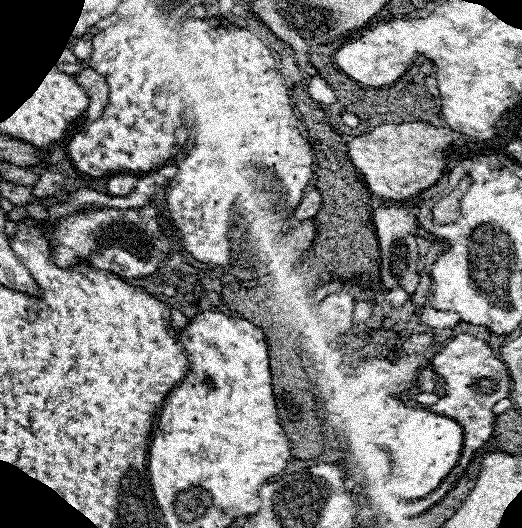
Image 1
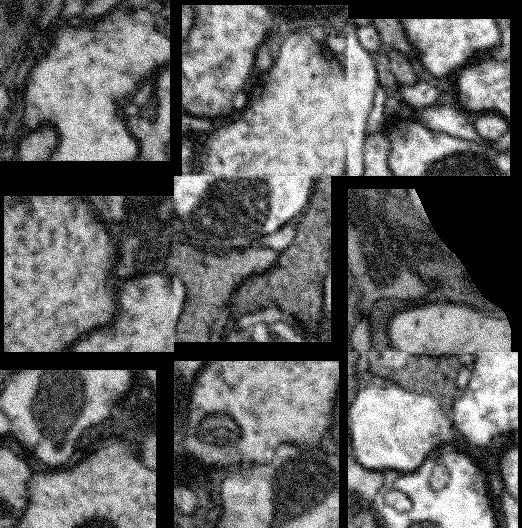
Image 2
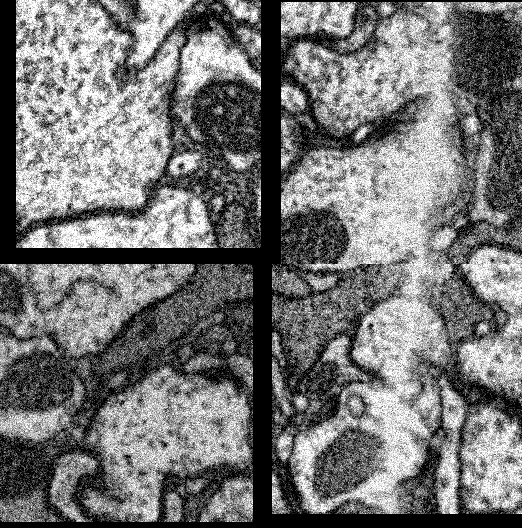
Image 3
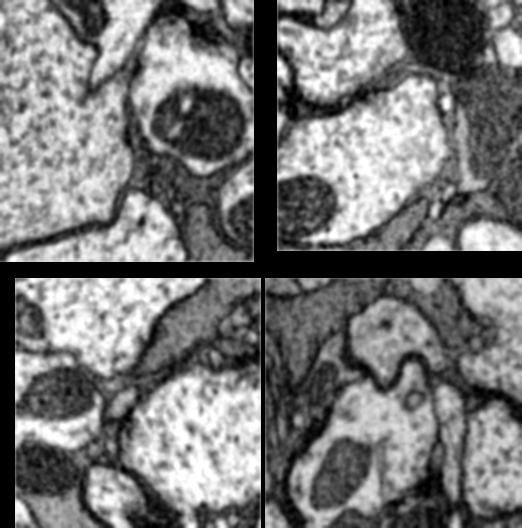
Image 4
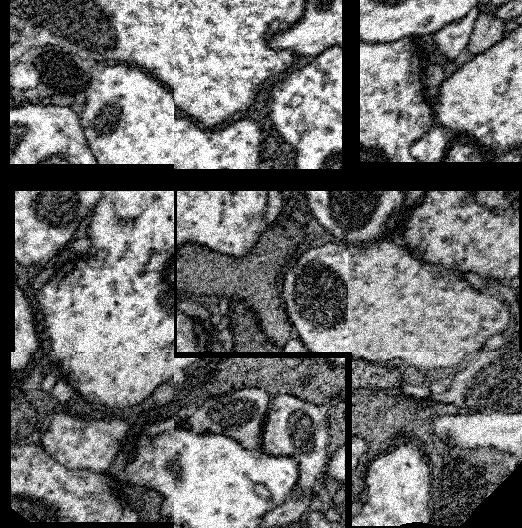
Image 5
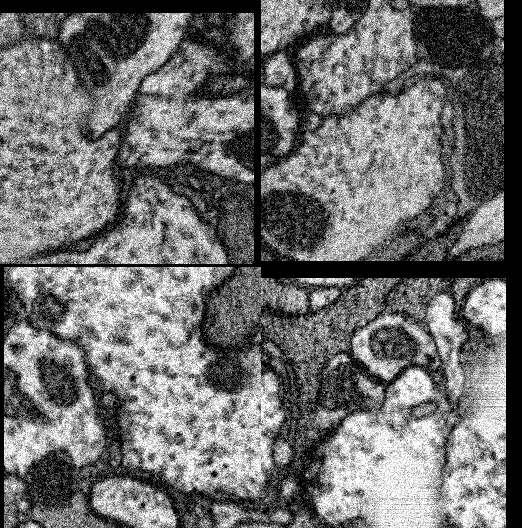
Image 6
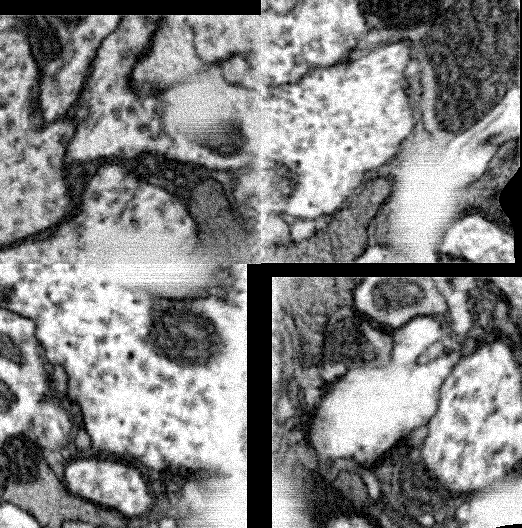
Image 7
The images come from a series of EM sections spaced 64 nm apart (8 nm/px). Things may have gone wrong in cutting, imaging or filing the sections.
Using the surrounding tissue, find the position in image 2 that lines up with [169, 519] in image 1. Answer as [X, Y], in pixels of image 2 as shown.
[189, 434]

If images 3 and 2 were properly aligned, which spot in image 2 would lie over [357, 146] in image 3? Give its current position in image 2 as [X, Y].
[243, 111]

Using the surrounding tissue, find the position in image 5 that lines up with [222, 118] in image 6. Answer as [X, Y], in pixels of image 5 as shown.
[367, 128]

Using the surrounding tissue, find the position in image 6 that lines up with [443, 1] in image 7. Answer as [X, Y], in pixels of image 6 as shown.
[479, 44]

